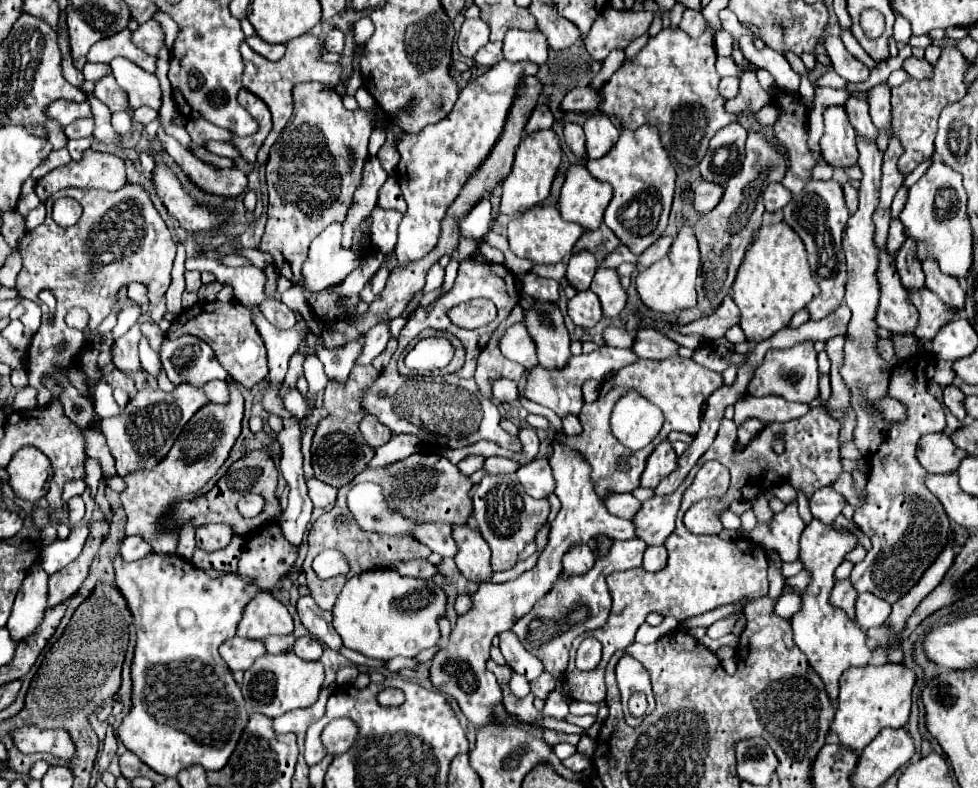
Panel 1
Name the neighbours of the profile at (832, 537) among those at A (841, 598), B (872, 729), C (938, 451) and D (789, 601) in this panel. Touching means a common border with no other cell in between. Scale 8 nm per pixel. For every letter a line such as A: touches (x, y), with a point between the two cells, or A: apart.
A: touches (838, 607)
B: touches (841, 675)
C: apart
D: touches (800, 608)

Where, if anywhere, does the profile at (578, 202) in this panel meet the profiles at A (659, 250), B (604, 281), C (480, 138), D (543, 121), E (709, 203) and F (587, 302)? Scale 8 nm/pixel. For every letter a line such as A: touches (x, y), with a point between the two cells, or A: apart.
A: apart
B: apart
C: apart
D: apart
E: apart
F: apart

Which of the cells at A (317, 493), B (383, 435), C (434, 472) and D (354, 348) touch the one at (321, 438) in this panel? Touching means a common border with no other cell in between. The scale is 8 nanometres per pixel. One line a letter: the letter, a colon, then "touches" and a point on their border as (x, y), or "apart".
A: touches (325, 482)
B: touches (362, 434)
C: touches (357, 474)
D: touches (346, 378)

